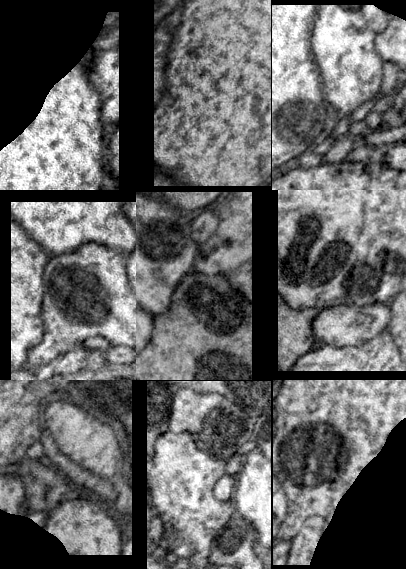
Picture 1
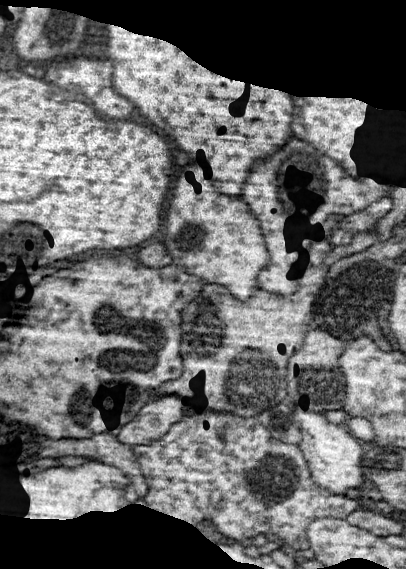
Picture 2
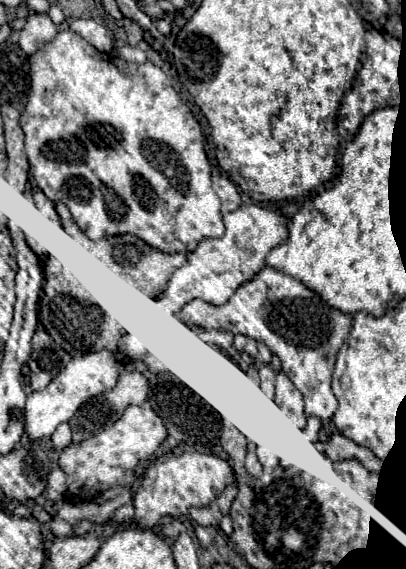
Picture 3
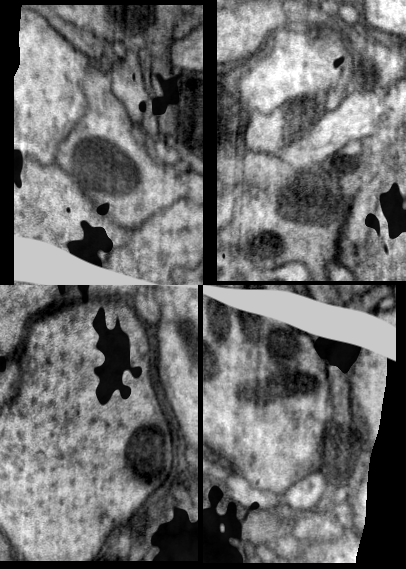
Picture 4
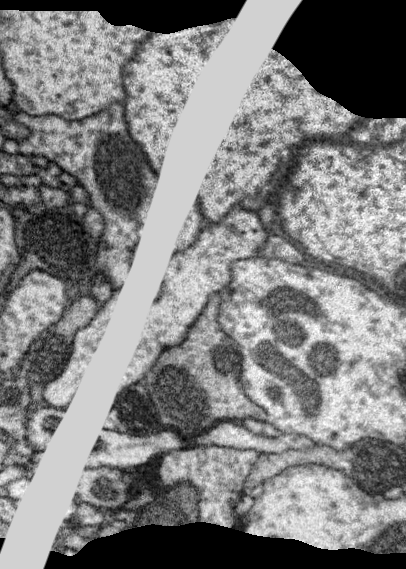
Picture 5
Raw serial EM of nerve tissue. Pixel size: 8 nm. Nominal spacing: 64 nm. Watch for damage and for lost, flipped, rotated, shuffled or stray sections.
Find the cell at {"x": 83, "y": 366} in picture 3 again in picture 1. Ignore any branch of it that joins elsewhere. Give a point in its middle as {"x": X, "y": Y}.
{"x": 263, "y": 499}

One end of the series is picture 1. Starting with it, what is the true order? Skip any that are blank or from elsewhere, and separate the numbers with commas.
1, 2, 4, 3, 5

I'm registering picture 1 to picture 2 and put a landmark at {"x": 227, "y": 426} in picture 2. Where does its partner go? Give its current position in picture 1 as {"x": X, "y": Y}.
{"x": 301, "y": 387}

